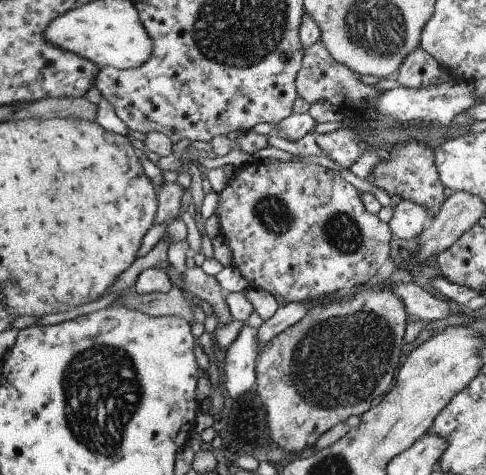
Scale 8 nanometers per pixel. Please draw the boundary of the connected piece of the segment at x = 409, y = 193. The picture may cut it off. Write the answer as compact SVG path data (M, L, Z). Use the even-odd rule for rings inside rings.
M413 139L402 144L394 144L394 148L391 147L388 156L388 159L380 159L374 165L370 175L365 180L384 190L389 196L396 194L404 200L418 204L420 208L424 206L431 213L440 210L441 201L444 199L444 186L438 180L434 150L428 148L426 143L419 143Z

